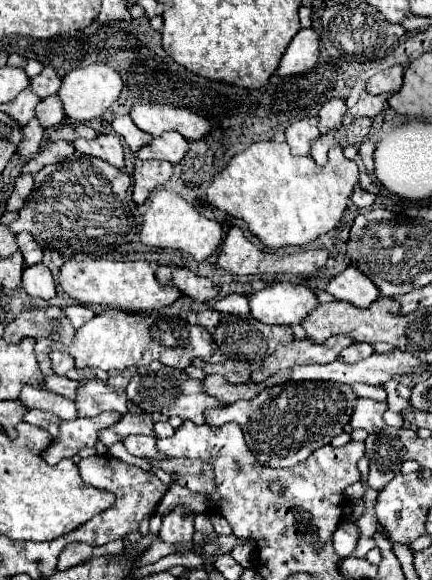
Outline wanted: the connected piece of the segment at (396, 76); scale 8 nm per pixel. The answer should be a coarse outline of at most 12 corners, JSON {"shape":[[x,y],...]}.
{"shape":[[402,65],[376,73],[366,91],[394,93],[402,87]]}

